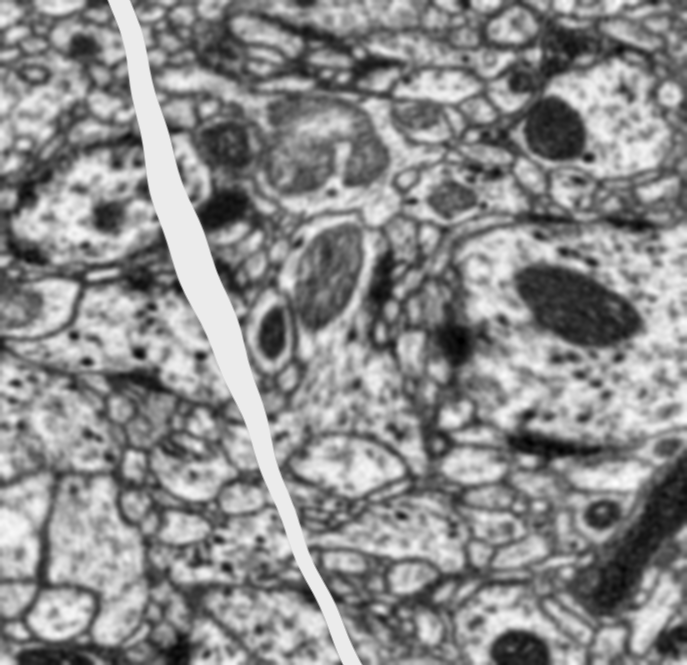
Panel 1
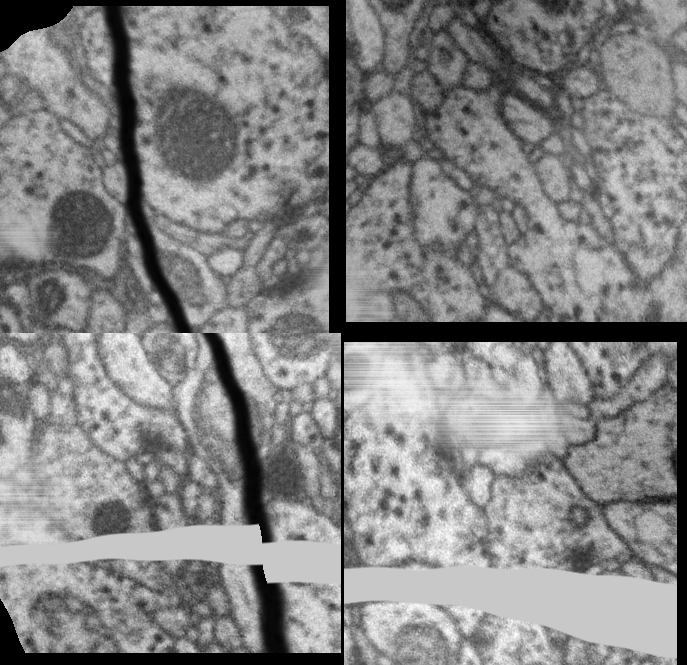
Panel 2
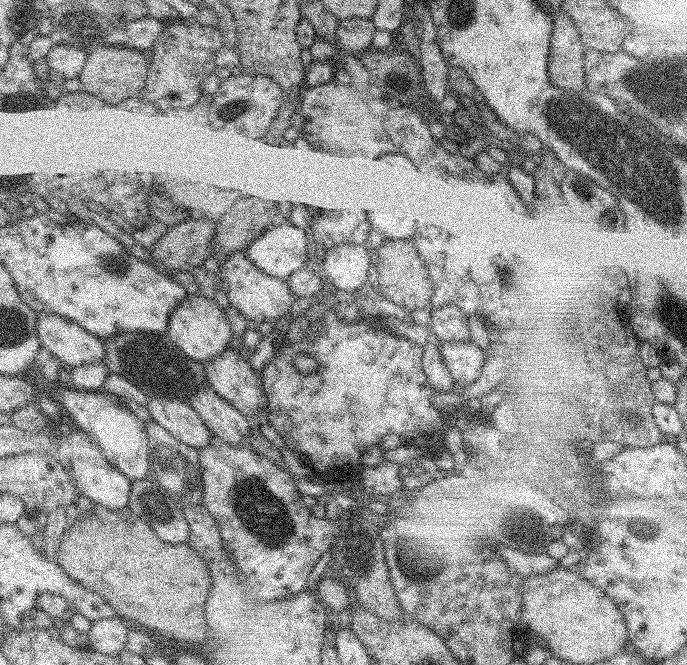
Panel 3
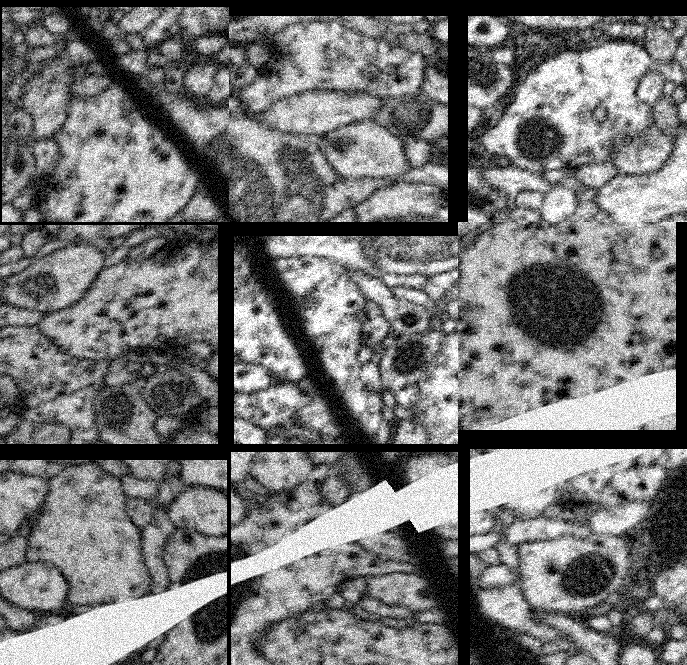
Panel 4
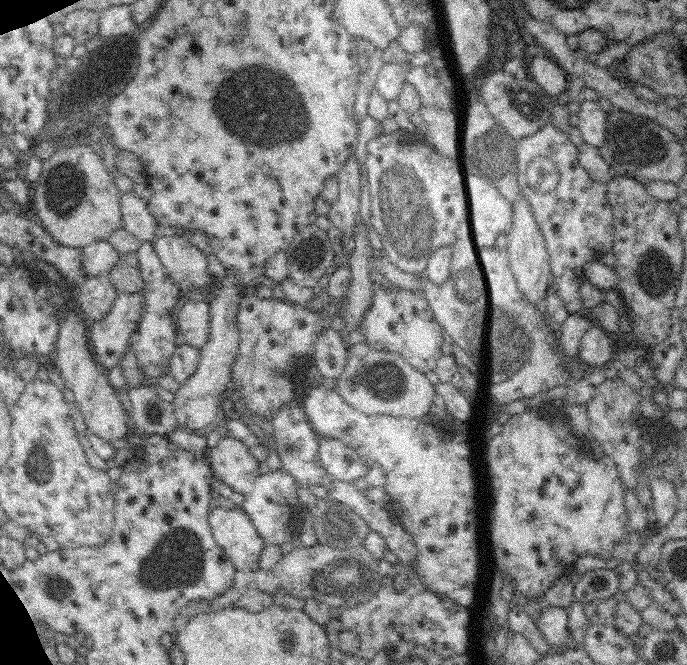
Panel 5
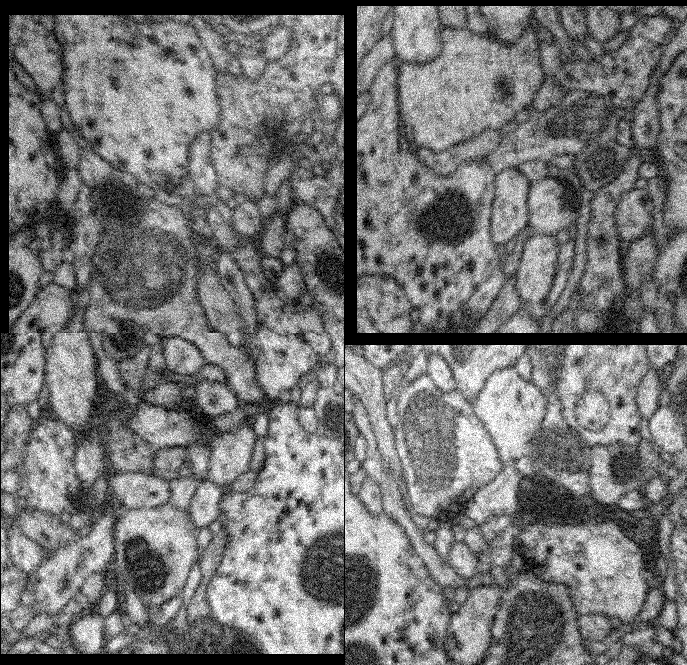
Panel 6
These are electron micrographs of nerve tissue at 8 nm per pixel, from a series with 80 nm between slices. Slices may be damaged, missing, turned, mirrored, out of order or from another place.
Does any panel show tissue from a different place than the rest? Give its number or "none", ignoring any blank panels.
3

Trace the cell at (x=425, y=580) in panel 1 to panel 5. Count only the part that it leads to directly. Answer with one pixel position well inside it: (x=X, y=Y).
(x=109, y=333)

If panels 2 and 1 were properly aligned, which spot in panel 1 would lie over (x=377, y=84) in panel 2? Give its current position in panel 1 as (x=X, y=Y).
(x=528, y=464)

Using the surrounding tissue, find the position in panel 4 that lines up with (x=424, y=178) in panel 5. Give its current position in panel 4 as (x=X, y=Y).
(x=428, y=210)

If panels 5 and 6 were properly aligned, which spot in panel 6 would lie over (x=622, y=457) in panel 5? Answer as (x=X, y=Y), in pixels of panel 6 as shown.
(x=229, y=118)

